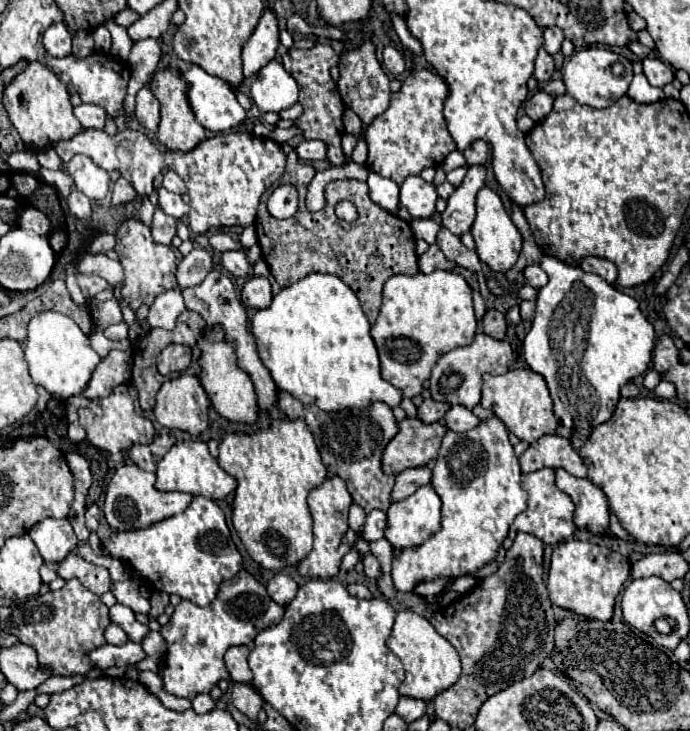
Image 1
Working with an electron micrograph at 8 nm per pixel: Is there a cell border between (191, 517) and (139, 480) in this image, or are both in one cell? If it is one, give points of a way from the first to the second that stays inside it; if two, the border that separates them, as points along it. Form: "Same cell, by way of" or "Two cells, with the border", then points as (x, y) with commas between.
Two cells, with the border (114, 532), (144, 529), (159, 521), (163, 521), (163, 519), (183, 513), (194, 496)

